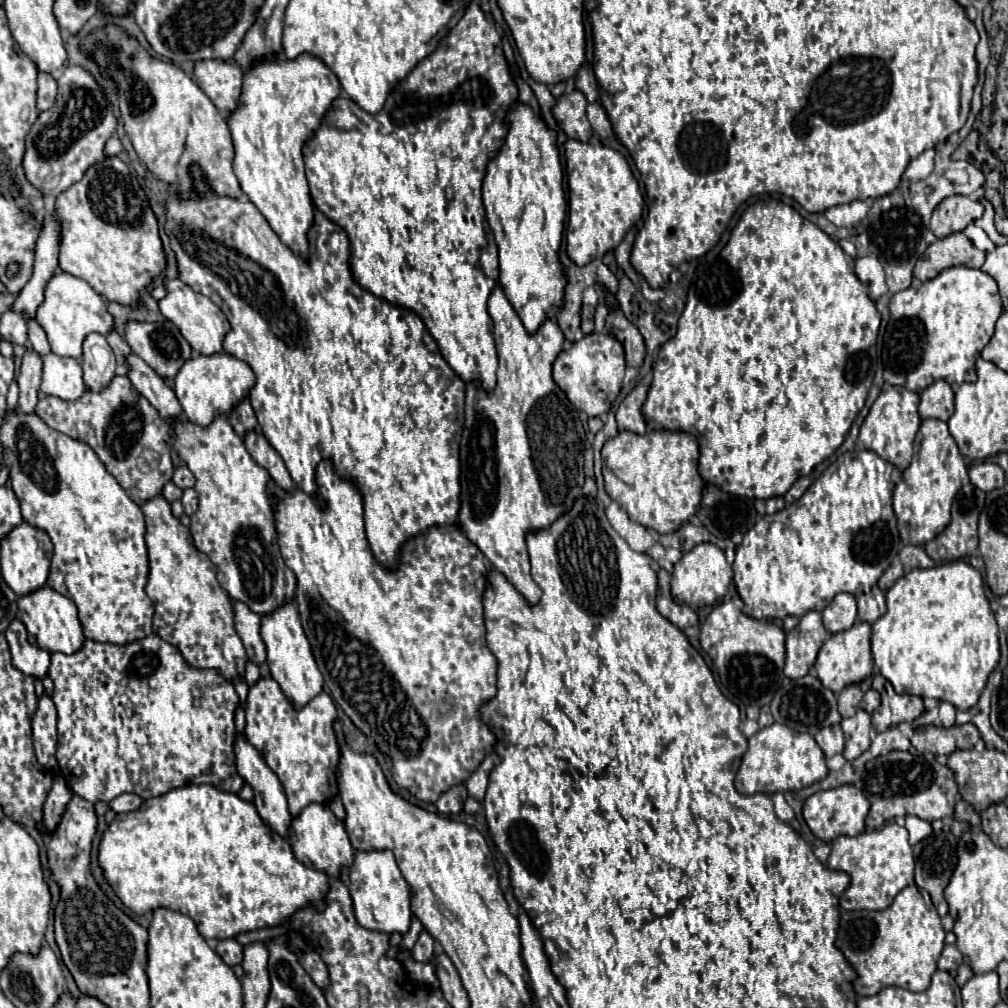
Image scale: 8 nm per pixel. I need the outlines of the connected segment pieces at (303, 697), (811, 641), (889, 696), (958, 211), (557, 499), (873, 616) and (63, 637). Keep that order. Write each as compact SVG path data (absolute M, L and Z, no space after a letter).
M286 602L272 614L264 614L262 624L260 624L260 636L266 644L266 654L268 654L266 662L270 666L272 678L280 682L280 688L284 690L284 694L288 694L288 698L292 698L292 702L296 702L296 706L304 706L308 698L314 698L316 694L320 694L324 680L314 662L310 642L302 630L300 616L294 604Z
M806 612L798 626L788 632L786 636L786 668L784 674L788 678L802 678L806 676L818 656L822 642L826 640L828 632L822 624L820 612Z
M884 684L882 704L872 712L872 726L876 732L884 732L900 722L912 723L924 712L923 699L919 696L896 694L892 684Z
M950 196L944 198L930 222L930 230L936 234L936 238L944 238L954 232L962 232L970 222L978 220L982 216L984 208L980 202L972 202L966 196Z
M498 284L488 298L488 314L494 322L498 350L498 378L494 390L484 390L480 380L466 382L464 428L460 440L460 512L458 526L488 558L490 566L502 572L530 604L536 604L542 590L530 576L526 534L550 526L582 494L584 486L584 430L578 412L552 378L552 362L562 350L564 334L554 318L546 318L534 334L528 334L512 304Z
M874 586L868 594L858 596L858 620L874 624L882 614L886 612L886 602L884 602L884 592Z
M42 586L18 598L18 612L20 612L20 620L28 628L28 634L36 636L40 648L48 652L64 652L64 654L74 654L76 650L80 650L84 642L84 632L78 620L76 604L70 598L58 594L50 586Z

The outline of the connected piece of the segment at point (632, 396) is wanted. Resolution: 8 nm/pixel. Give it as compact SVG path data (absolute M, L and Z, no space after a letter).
M638 384L620 404L618 412L616 412L616 422L618 422L618 430L628 430L634 434L644 434L646 432L646 422L640 414L640 408L646 400L648 394L648 386Z

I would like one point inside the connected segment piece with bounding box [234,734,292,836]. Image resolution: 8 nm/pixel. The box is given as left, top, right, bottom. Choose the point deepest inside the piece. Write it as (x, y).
(269, 798)

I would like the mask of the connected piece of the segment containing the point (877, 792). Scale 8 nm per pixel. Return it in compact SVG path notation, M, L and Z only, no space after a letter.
M888 752L866 764L864 796L872 804L866 816L866 826L874 830L888 820L904 818L906 814L914 814L928 822L952 816L956 794L956 780L948 766L942 766L936 760L920 754L914 756L910 752Z

